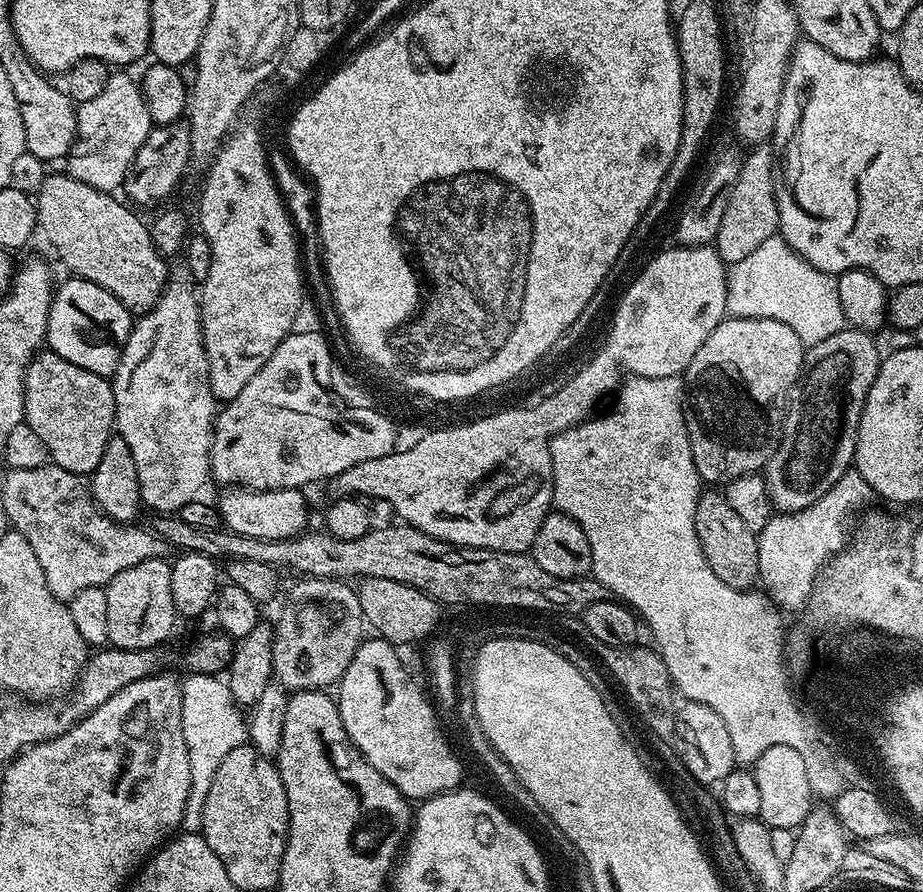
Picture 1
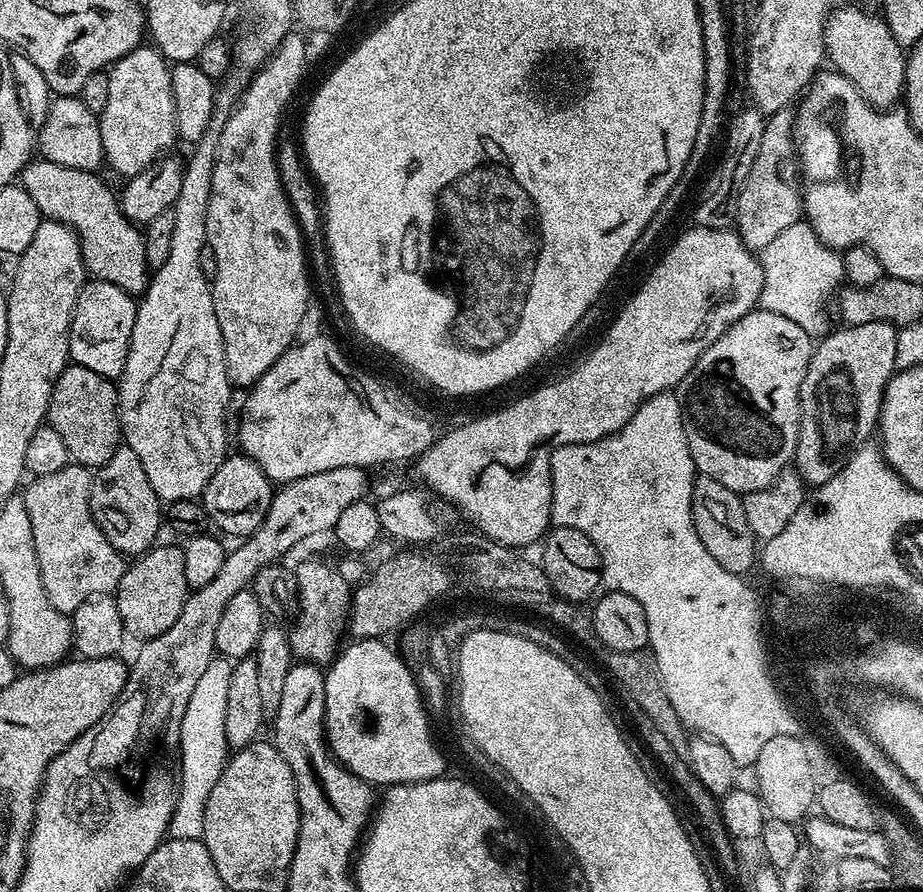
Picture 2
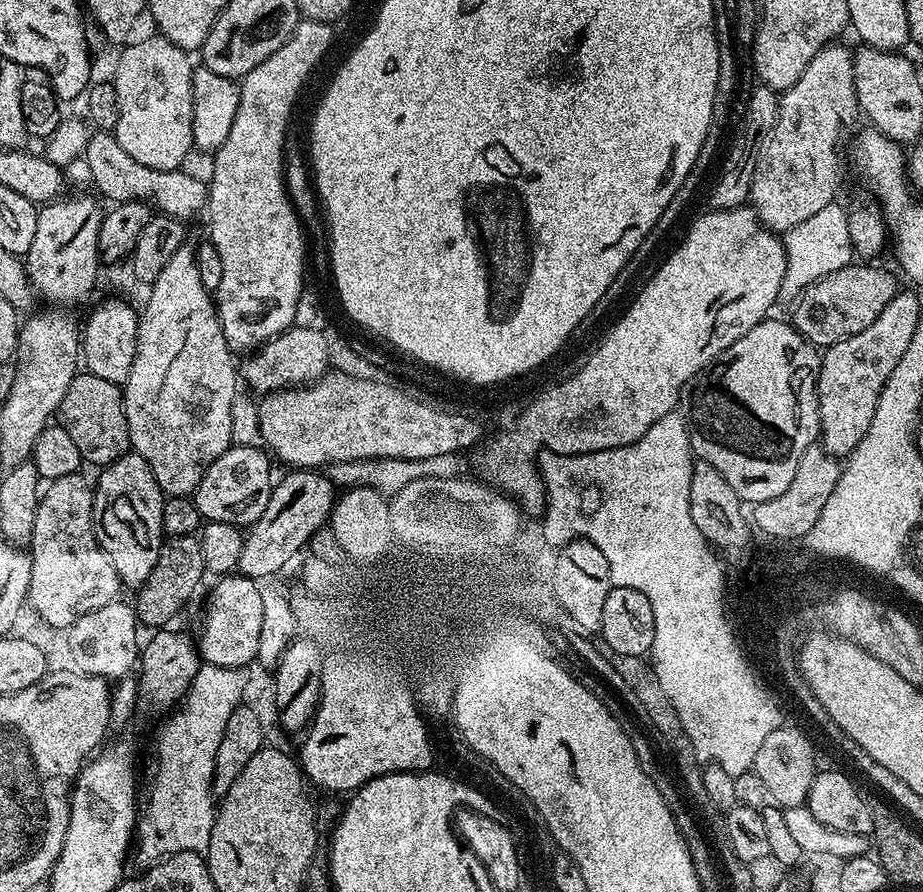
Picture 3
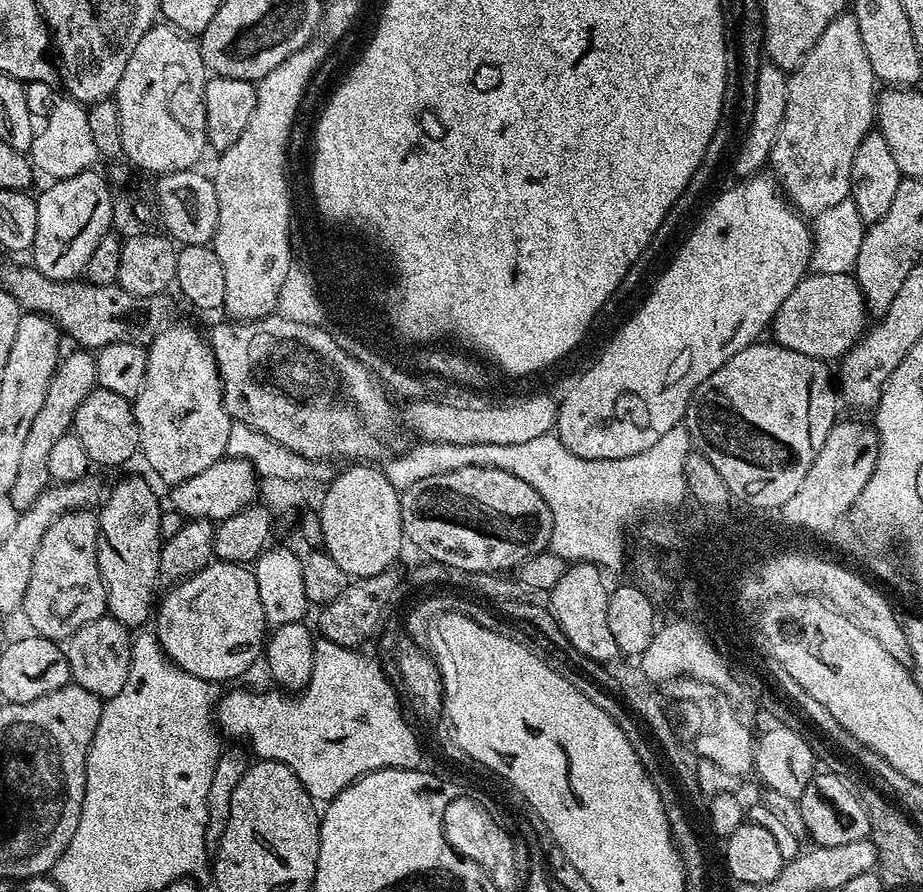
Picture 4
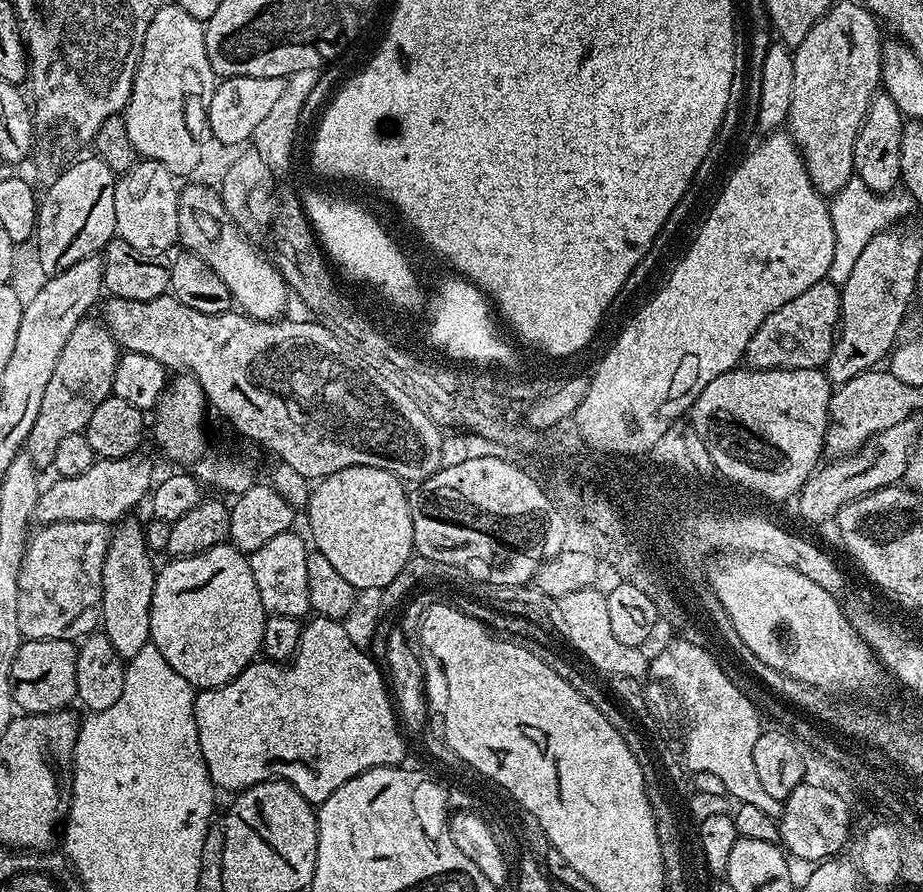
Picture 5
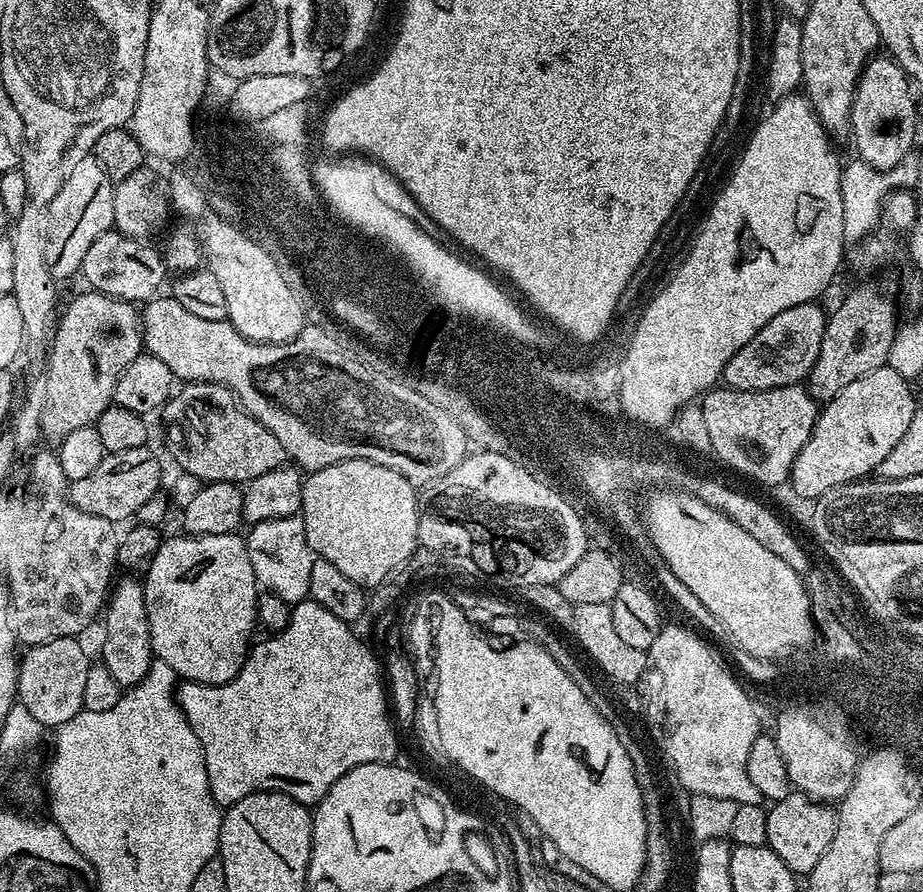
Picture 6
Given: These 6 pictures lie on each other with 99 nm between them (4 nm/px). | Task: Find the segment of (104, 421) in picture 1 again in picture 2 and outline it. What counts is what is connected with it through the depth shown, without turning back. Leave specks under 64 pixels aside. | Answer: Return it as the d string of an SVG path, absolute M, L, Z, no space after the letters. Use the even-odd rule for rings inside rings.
M69 363L62 370L48 399L46 420L54 430L58 430L62 442L66 442L69 457L89 470L100 468L121 447L117 385L105 376L94 374L94 370L86 370L86 366Z

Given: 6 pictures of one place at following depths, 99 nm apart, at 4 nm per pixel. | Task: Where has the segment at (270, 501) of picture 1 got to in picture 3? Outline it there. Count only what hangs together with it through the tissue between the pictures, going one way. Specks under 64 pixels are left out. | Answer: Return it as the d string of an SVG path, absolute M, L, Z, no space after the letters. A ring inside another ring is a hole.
M233 444L208 467L202 482L198 482L194 501L201 517L208 522L233 524L241 530L258 522L274 487L271 463L273 461L263 447Z

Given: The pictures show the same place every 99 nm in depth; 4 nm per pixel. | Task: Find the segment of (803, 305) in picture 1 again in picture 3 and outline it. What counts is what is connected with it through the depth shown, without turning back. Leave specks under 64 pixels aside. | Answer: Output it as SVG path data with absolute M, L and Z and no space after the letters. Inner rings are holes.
M840 202L822 206L818 214L806 218L806 222L798 222L798 226L783 233L782 239L786 254L786 274L782 278L780 295L785 301L788 299L788 302L795 301L818 278L834 270L842 270L842 266L851 264L854 260L848 214L845 205L840 205Z

